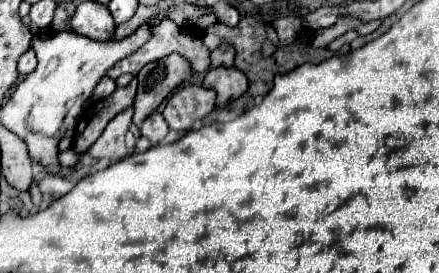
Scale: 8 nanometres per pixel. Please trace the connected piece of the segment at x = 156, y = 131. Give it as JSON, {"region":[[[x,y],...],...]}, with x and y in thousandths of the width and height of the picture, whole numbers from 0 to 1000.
{"region":[[[349,410],[326,454],[321,454],[321,498],[339,505],[349,535],[358,535],[376,498],[380,498],[385,469],[376,454],[376,432],[362,410]]]}

